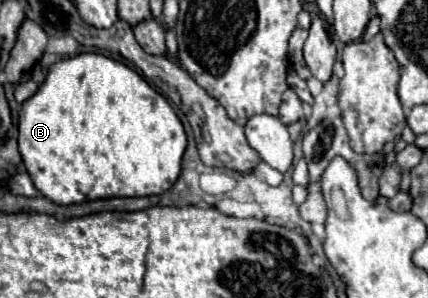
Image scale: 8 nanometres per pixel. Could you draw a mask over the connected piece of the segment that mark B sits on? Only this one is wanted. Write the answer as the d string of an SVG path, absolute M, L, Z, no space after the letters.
M80 53L50 65L44 83L22 103L18 147L34 187L58 205L72 205L88 199L146 197L168 191L180 175L186 133L168 101L134 69L98 53Z

